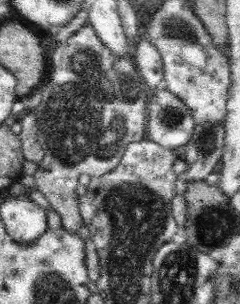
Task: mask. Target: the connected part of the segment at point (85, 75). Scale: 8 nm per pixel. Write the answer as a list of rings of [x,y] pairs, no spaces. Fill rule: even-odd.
[[[83,23],[81,28],[76,28],[71,36],[59,42],[51,51],[47,84],[43,84],[39,92],[39,106],[31,111],[35,116],[37,128],[35,138],[43,150],[42,159],[36,163],[37,169],[32,175],[35,190],[47,199],[50,208],[59,215],[60,226],[70,229],[75,236],[83,239],[83,263],[87,278],[96,282],[99,277],[99,264],[95,246],[83,226],[77,208],[77,178],[80,174],[95,177],[109,172],[120,161],[126,144],[145,138],[145,104],[149,100],[149,91],[145,88],[141,76],[137,74],[130,55],[115,58],[111,50],[99,41],[91,25]]]

